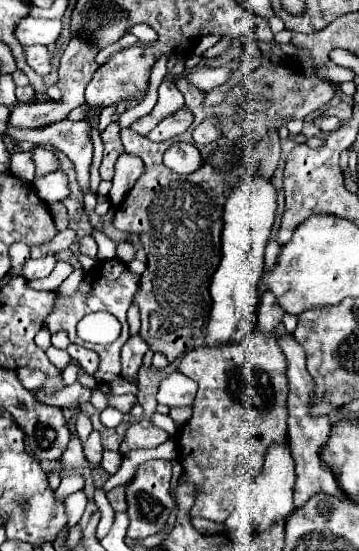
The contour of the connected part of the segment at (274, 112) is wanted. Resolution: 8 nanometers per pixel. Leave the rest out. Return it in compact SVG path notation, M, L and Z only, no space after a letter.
M289 60L289 66L275 66L271 62L263 62L255 72L247 74L243 82L269 82L269 110L265 112L261 122L257 122L251 128L231 128L227 120L217 122L217 128L221 130L221 136L211 144L195 144L201 152L201 166L199 170L191 174L175 174L163 164L163 152L171 146L171 142L159 142L153 144L145 136L137 134L133 128L121 130L121 140L125 146L125 152L137 154L145 162L145 174L137 180L137 184L129 190L125 200L119 204L113 226L127 234L137 234L141 238L141 244L147 254L147 270L141 276L141 290L135 296L135 304L141 310L141 334L147 338L149 348L153 352L167 354L169 362L173 362L179 354L183 354L189 348L197 348L205 344L203 328L209 320L211 312L211 296L209 296L209 284L211 278L219 266L221 260L221 210L223 210L223 198L227 196L227 186L235 182L235 178L241 178L243 174L253 174L261 170L263 174L275 172L279 162L279 134L277 128L285 126L289 120L303 120L309 114L317 112L321 106L325 106L333 94L335 88L327 84L327 80L321 80L317 76L305 78L299 70L291 76L289 68L295 68L293 60Z

